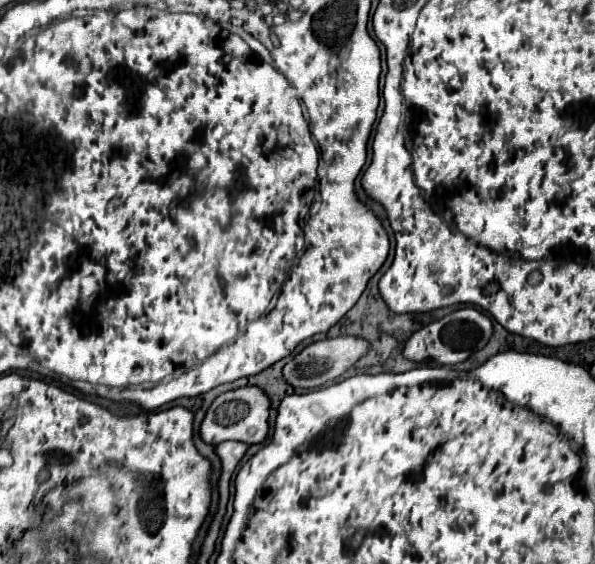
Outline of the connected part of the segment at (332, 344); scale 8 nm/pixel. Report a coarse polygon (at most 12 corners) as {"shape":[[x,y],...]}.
{"shape":[[338,336],[308,344],[282,368],[296,390],[346,372],[368,342]]}

